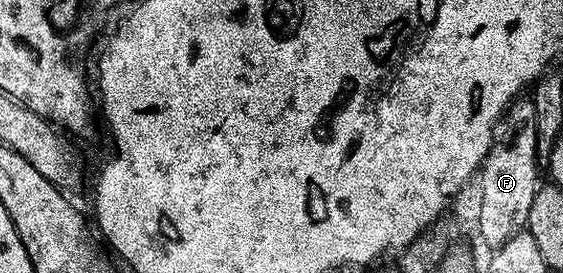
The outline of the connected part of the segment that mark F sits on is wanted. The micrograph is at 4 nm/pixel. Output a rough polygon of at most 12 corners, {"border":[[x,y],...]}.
{"border":[[535,106],[504,109],[479,169],[481,236],[526,229],[539,187]]}

